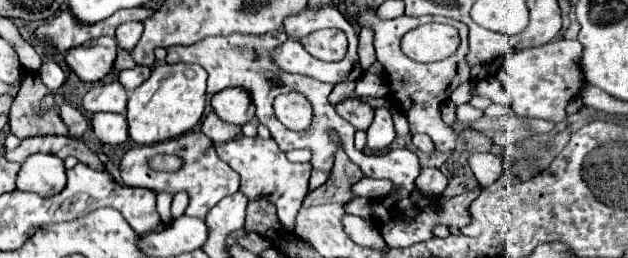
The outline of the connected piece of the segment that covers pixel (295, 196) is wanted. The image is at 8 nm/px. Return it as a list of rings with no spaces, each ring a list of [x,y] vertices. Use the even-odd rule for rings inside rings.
[[[236,137],[228,143],[218,145],[218,157],[226,161],[240,177],[240,191],[250,199],[268,199],[278,207],[280,223],[290,231],[294,229],[294,213],[302,207],[302,199],[308,193],[310,179],[310,163],[290,163],[284,151],[278,149],[276,141],[264,141],[260,137]]]

